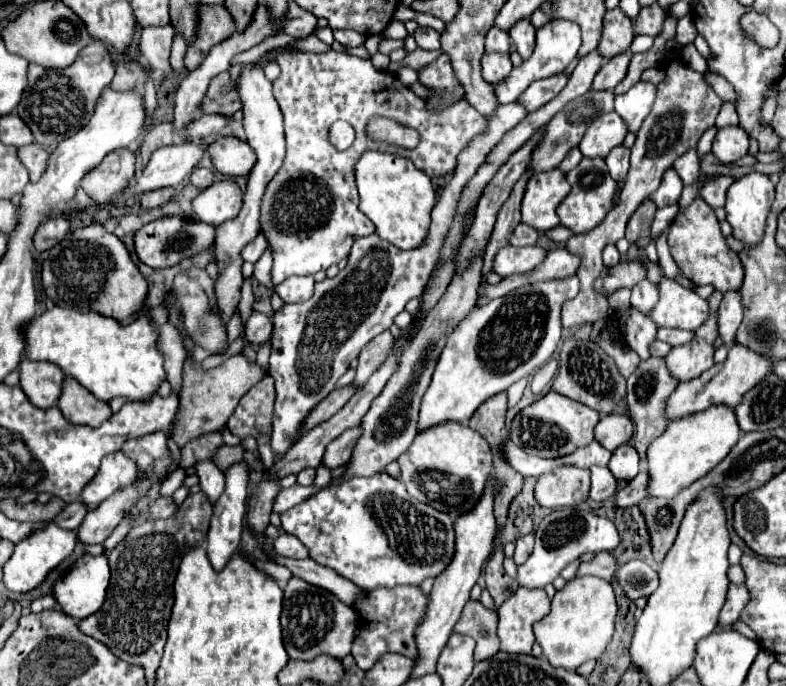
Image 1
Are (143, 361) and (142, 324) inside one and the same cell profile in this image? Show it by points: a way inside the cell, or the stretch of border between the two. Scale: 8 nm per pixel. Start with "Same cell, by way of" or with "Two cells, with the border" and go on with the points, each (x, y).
Same cell, by way of (142, 342)

